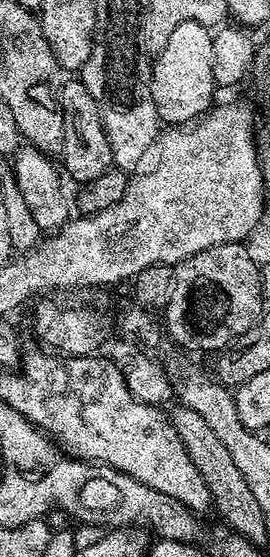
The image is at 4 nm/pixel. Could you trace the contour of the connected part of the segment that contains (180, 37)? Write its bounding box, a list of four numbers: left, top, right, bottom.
[151,22,217,126]

